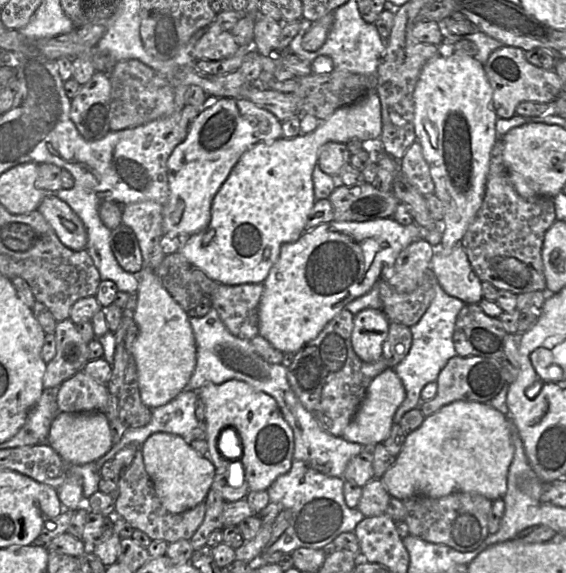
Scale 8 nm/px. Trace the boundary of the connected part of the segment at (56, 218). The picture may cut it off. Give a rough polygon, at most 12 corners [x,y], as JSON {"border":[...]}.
{"border":[[53,193],[38,206],[60,241],[86,250],[79,216]]}

